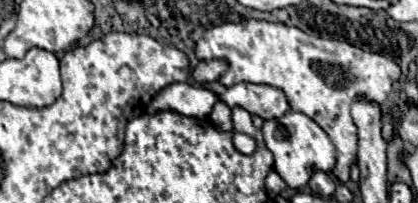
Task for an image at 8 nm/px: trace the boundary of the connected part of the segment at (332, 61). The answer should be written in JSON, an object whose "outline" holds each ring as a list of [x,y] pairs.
{"outline":[[[245,19],[208,28],[195,47],[195,55],[197,59],[225,57],[229,61],[229,71],[219,79],[225,87],[247,81],[267,83],[285,91],[291,109],[309,115],[331,137],[337,147],[333,175],[343,183],[349,179],[349,167],[355,163],[357,155],[357,127],[349,113],[351,101],[357,93],[365,93],[369,101],[381,105],[383,137],[391,137],[393,125],[387,95],[393,91],[393,83],[401,77],[401,69],[395,61],[379,53],[367,53],[347,41],[313,37],[313,33],[283,23]]]}

